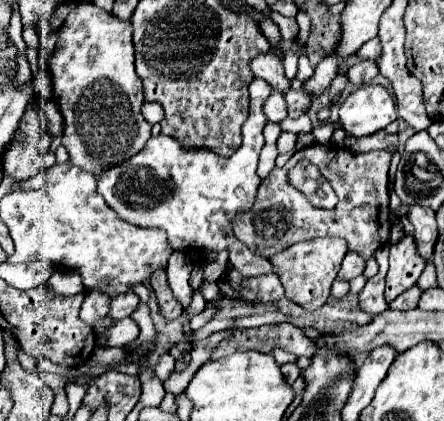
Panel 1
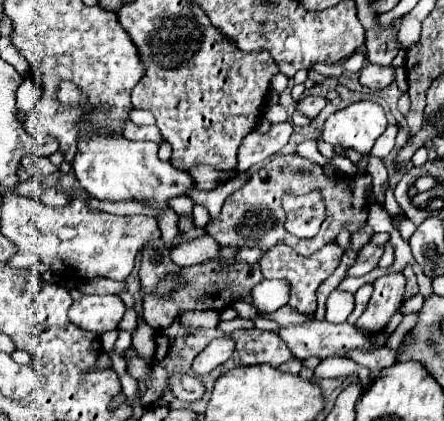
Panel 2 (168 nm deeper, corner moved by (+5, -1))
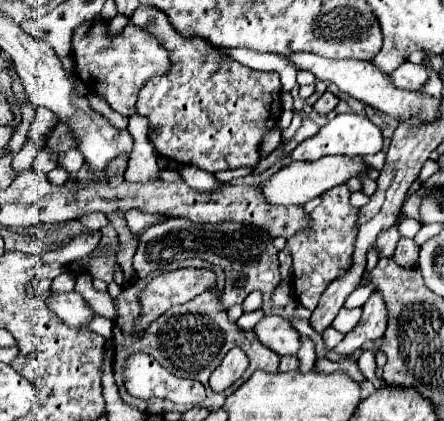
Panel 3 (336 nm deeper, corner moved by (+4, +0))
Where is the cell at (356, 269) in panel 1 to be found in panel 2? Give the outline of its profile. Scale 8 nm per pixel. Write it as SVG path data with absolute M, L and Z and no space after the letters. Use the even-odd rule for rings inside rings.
M373 243L365 245L365 247L361 249L359 257L357 257L357 263L349 269L349 275L359 277L359 275L369 273L371 269L377 267L377 261L381 259L381 255L383 255L383 247L381 247L381 245L373 245Z

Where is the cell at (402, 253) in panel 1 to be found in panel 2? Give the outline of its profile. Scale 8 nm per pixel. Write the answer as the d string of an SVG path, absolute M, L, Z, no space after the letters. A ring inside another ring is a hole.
M385 275L373 283L373 295L365 313L357 319L359 329L385 329L403 303L405 277L403 275Z

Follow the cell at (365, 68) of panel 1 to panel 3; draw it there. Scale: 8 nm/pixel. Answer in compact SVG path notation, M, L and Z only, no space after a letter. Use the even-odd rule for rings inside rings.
M404 62L392 74L388 74L388 78L400 90L418 90L428 80L428 74L426 74L424 66Z

